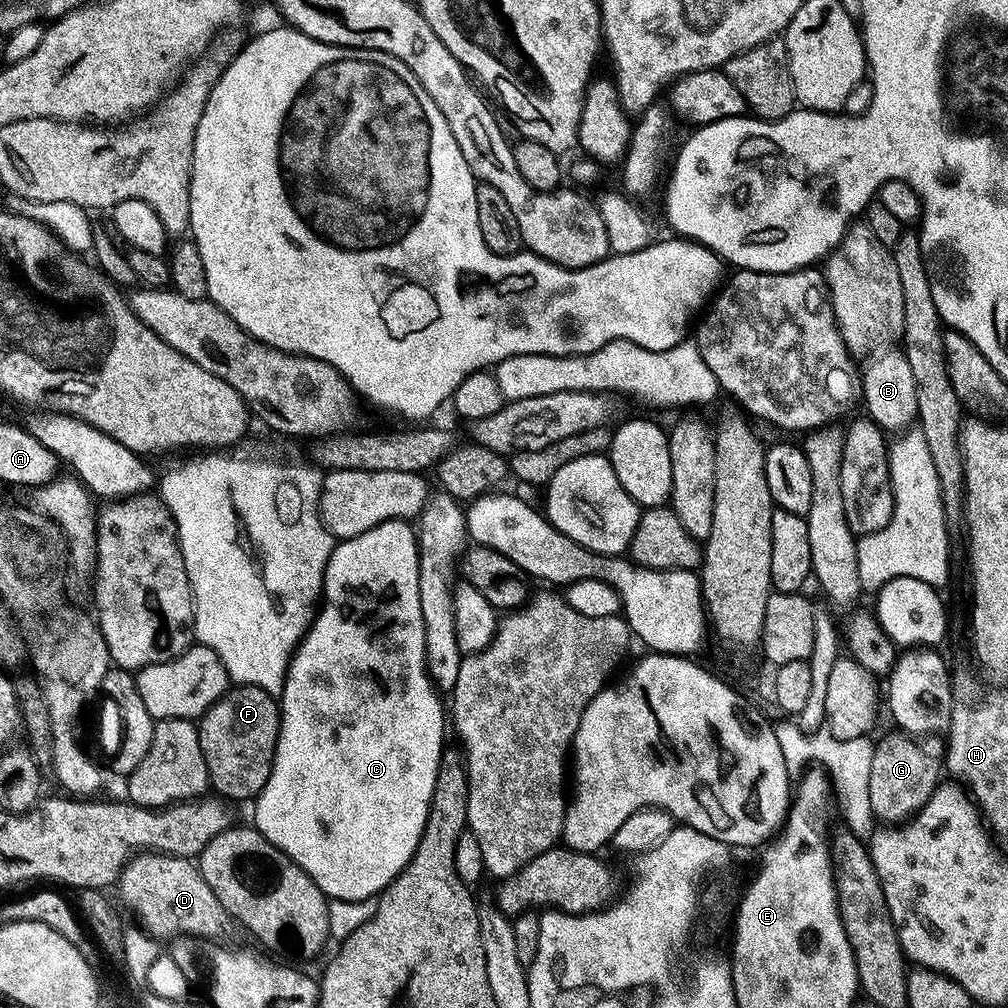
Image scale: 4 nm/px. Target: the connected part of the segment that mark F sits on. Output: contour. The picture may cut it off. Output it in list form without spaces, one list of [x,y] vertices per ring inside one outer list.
[[[256,684],[229,687],[224,696],[199,717],[198,727],[211,791],[228,802],[255,801],[270,778],[280,737],[280,705],[277,697]]]

